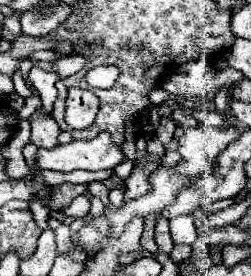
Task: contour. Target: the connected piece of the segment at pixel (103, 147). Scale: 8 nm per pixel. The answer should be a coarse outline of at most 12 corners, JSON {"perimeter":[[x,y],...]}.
{"perimeter":[[108,132],[38,150],[44,170],[110,170],[122,146]]}

